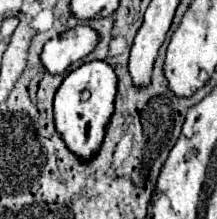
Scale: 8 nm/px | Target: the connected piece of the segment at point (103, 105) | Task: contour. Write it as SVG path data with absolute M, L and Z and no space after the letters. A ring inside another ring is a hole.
M92 60L82 64L80 68L72 70L64 82L60 84L56 98L54 98L54 122L56 130L66 142L68 150L78 156L80 162L90 162L98 152L106 136L108 122L114 112L114 96L116 96L116 74L114 68L106 62ZM88 88L90 98L82 100L80 92Z

